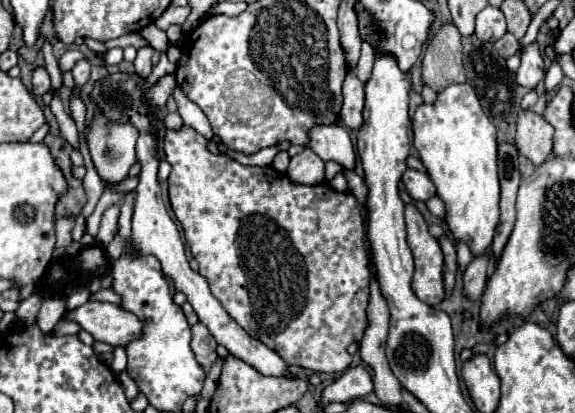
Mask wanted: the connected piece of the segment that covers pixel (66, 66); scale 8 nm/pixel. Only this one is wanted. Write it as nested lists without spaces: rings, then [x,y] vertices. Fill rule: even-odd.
[[[69,49],[69,51],[65,51],[61,57],[59,57],[59,69],[61,69],[61,73],[65,73],[65,71],[71,71],[73,69],[73,65],[77,63],[77,61],[81,61],[83,59],[83,53],[81,51],[73,51],[73,49]]]

